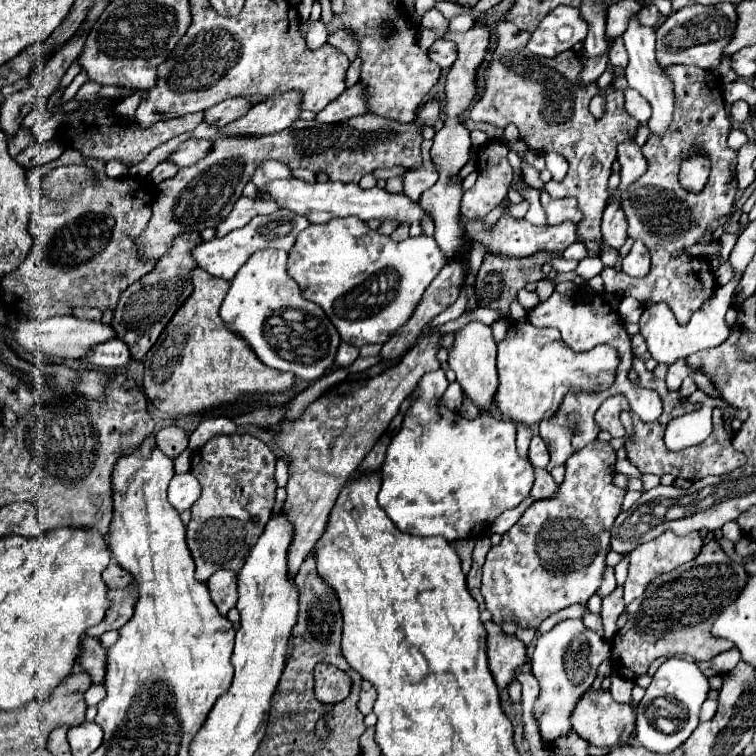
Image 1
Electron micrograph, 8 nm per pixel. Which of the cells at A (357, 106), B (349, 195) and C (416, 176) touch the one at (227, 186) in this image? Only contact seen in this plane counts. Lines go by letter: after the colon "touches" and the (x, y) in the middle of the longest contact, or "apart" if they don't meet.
A: touches (338, 121)
B: touches (343, 182)
C: touches (415, 168)

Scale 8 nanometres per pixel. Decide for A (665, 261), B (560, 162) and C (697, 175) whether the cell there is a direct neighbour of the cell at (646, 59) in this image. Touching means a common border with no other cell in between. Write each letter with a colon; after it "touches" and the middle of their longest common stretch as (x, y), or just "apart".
A: touches (673, 106)
B: apart
C: apart

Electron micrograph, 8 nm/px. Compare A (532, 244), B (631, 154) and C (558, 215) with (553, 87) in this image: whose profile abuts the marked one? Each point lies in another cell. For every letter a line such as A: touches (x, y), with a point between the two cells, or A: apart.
A: touches (577, 232)
B: touches (619, 144)
C: touches (567, 197)

